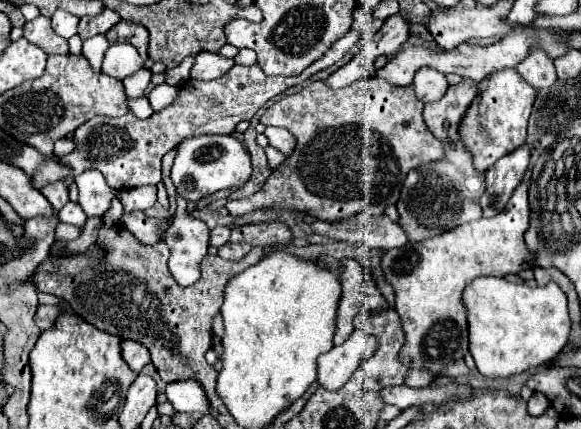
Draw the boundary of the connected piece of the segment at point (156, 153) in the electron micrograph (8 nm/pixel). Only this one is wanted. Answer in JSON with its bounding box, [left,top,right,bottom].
[61,31,359,191]

